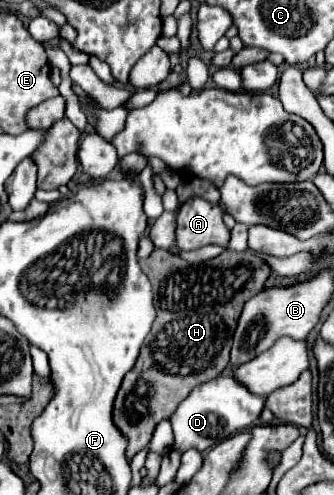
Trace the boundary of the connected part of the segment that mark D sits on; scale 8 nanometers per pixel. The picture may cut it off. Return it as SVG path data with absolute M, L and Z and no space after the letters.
M219 375L207 383L197 385L173 411L169 423L173 427L173 449L185 453L187 449L197 449L199 453L215 447L223 439L231 437L235 431L251 427L261 411L263 411L265 397L255 397L247 393L233 377Z

